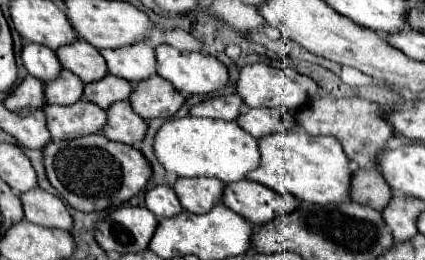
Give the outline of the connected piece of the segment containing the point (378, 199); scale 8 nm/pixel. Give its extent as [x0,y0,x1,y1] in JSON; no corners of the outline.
[352,168,392,212]

